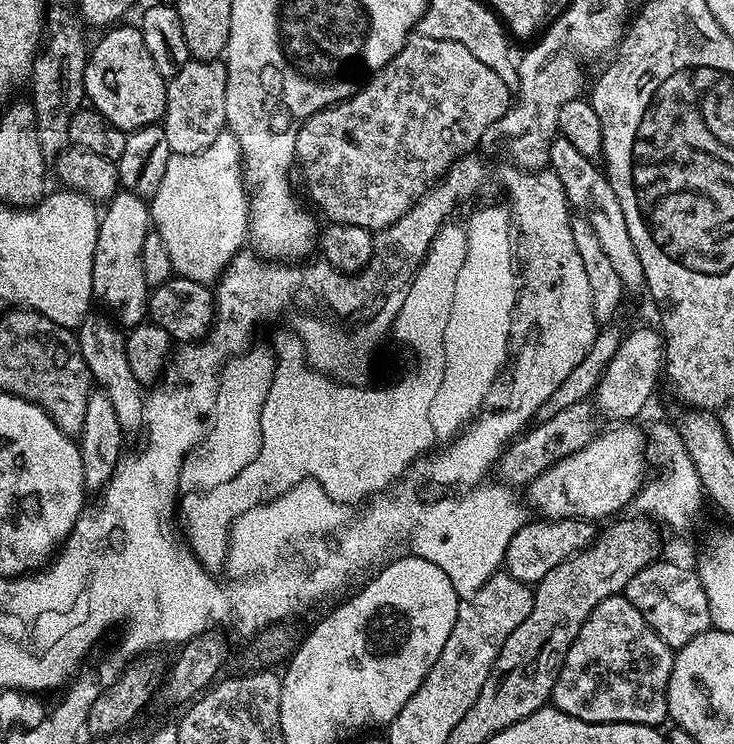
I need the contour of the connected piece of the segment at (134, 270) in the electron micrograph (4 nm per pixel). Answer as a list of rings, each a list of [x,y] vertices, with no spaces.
[[[120,190],[107,201],[105,208],[108,209],[105,212],[103,209],[100,216],[98,242],[94,246],[92,294],[99,303],[101,300],[109,308],[107,311],[121,325],[143,324],[148,314],[150,289],[146,274],[142,274],[142,242],[146,242],[146,234],[150,230],[150,204],[147,199]]]

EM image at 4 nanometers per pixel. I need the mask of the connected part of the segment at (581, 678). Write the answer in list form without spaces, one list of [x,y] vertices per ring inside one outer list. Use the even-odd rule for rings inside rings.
[[[623,594],[606,598],[598,602],[590,618],[582,622],[582,630],[578,630],[578,638],[574,638],[556,679],[551,707],[591,724],[645,724],[651,728],[663,725],[668,720],[666,694],[673,655],[673,648],[648,625],[638,610],[634,610]]]

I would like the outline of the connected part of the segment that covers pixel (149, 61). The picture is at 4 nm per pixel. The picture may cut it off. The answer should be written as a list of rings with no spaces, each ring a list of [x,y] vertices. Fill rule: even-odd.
[[[120,22],[109,27],[95,45],[91,45],[86,74],[84,75],[84,95],[87,103],[122,131],[136,132],[151,124],[160,124],[166,110],[168,85],[166,78],[158,74],[154,58],[146,51],[139,27]]]

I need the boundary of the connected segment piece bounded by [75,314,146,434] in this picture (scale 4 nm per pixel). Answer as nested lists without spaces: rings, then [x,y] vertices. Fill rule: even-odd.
[[[95,314],[85,316],[79,328],[75,329],[76,340],[80,344],[82,358],[86,358],[86,366],[93,381],[98,385],[99,391],[104,392],[106,398],[110,398],[110,402],[114,405],[114,414],[118,414],[118,422],[125,433],[132,434],[136,427],[139,429],[144,423],[146,392],[140,380],[134,378],[134,370],[130,370],[124,345],[125,333],[123,331],[120,333],[121,329],[107,315],[104,316],[95,316]]]

